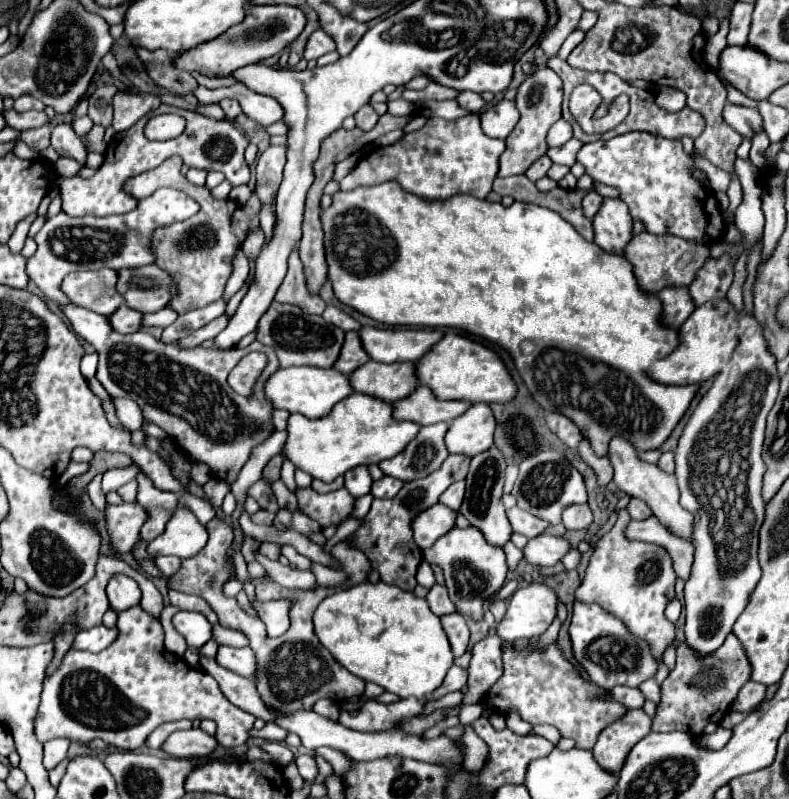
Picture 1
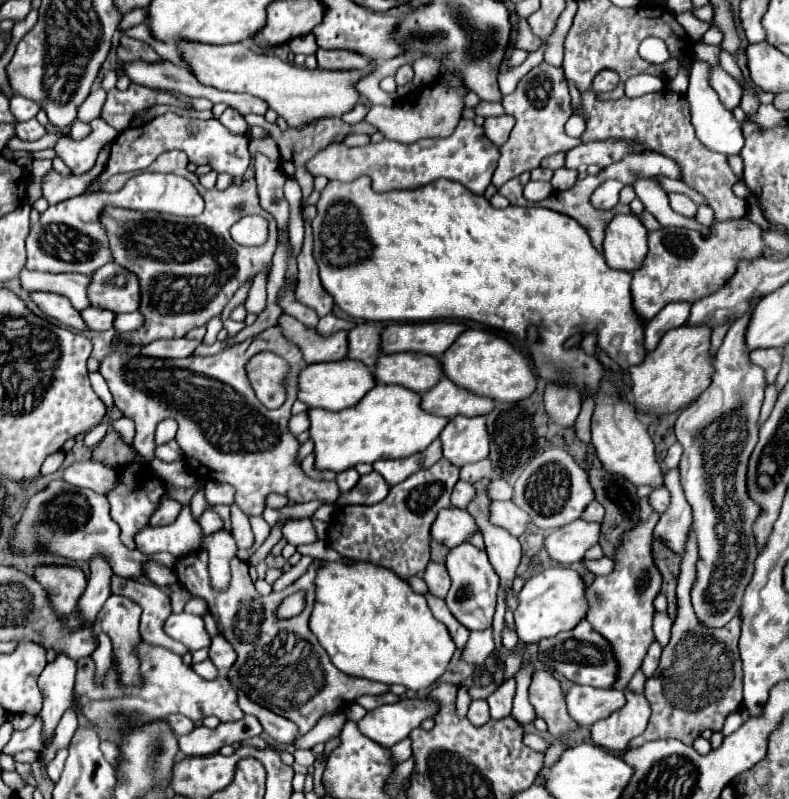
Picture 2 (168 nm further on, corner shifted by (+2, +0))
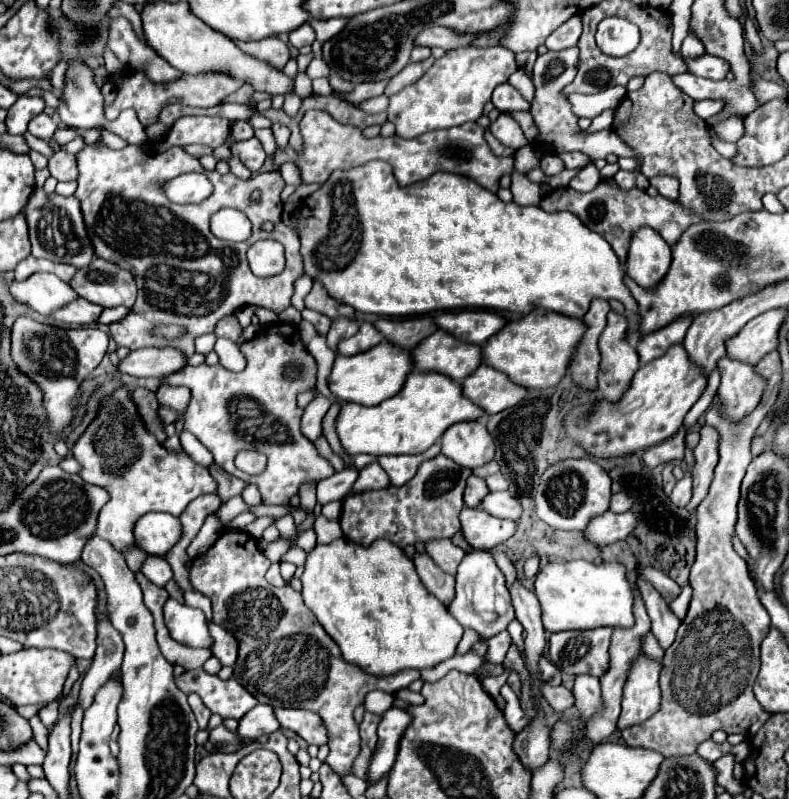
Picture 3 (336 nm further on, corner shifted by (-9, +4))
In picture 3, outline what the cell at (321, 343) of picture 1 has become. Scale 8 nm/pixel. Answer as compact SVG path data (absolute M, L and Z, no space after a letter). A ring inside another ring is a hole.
M361 323L359 331L349 337L349 339L343 339L339 345L337 345L337 353L339 355L357 355L357 353L363 353L367 349L371 349L373 345L381 343L381 333L377 333L377 329L373 327L373 323Z

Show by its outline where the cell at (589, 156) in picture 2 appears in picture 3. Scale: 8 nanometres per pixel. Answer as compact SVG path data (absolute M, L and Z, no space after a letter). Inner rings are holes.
M563 153L559 157L563 157L567 169L581 169L583 165L589 165L589 157L585 153Z

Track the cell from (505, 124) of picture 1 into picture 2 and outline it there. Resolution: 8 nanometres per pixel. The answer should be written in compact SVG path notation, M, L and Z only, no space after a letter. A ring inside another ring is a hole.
M504 115L504 117L488 117L484 121L484 133L494 145L504 145L508 141L508 135L514 127L514 117Z

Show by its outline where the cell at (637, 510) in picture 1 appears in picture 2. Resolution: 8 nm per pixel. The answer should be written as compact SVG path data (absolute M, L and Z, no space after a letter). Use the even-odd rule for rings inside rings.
M662 487L662 489L654 489L654 491L650 493L650 503L652 503L654 511L664 513L664 511L668 509L668 505L670 505L670 491L668 491L666 487Z

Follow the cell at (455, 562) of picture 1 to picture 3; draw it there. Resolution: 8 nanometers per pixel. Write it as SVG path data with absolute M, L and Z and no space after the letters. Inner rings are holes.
M473 549L467 553L459 565L457 577L455 577L455 599L449 605L449 613L463 625L475 629L483 639L497 635L499 631L505 631L507 625L515 619L509 591L505 583L505 575L495 565L493 557L485 549Z

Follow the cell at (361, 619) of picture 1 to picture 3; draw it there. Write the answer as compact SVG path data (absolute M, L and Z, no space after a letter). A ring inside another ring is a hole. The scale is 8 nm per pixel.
M341 537L329 545L317 545L311 553L307 553L301 581L305 605L315 613L323 629L335 639L343 659L373 677L397 675L403 669L431 669L457 653L463 627L451 617L441 601L437 601L437 597L433 597L421 585L413 561L389 541L377 539L369 547L363 547Z

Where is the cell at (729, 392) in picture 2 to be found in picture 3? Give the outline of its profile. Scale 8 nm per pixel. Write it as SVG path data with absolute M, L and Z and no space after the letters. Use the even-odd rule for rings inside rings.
M723 357L717 367L721 373L717 389L719 413L729 423L737 425L757 409L767 381L755 371L753 365L729 357Z

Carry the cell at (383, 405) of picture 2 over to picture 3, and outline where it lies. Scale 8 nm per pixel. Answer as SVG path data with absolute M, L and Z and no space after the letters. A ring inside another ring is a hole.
M413 371L407 375L401 391L385 399L381 405L363 407L357 403L341 405L341 411L335 421L335 431L341 441L341 447L351 457L359 453L369 455L417 455L429 449L447 427L459 421L475 421L481 419L483 411L473 405L469 399L461 395L461 385L453 383L453 379L439 373L419 373Z

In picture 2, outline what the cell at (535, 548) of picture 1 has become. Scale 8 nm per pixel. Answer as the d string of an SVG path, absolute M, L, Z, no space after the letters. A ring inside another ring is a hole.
M576 519L574 523L556 529L552 535L546 537L546 551L558 563L570 565L584 559L584 553L598 545L600 541L600 523L590 523L584 519Z

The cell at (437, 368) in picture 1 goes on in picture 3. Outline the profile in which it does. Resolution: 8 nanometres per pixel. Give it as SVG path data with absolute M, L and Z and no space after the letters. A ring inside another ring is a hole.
M535 309L533 313L507 323L501 331L491 335L489 341L481 345L481 363L505 373L515 385L521 385L525 389L555 387L565 375L571 353L583 331L585 329L581 319Z

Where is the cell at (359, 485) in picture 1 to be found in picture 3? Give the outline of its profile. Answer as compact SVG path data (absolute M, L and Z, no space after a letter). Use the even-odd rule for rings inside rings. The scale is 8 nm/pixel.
M347 465L341 473L335 473L333 477L325 479L319 483L317 487L317 501L323 505L323 503L329 503L329 501L341 501L353 487L353 483L357 481L357 467L355 465Z

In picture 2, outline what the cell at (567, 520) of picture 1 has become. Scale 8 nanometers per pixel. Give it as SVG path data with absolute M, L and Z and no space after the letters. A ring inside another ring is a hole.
M592 501L582 513L582 519L586 521L602 521L602 517L604 517L604 507L598 501Z

